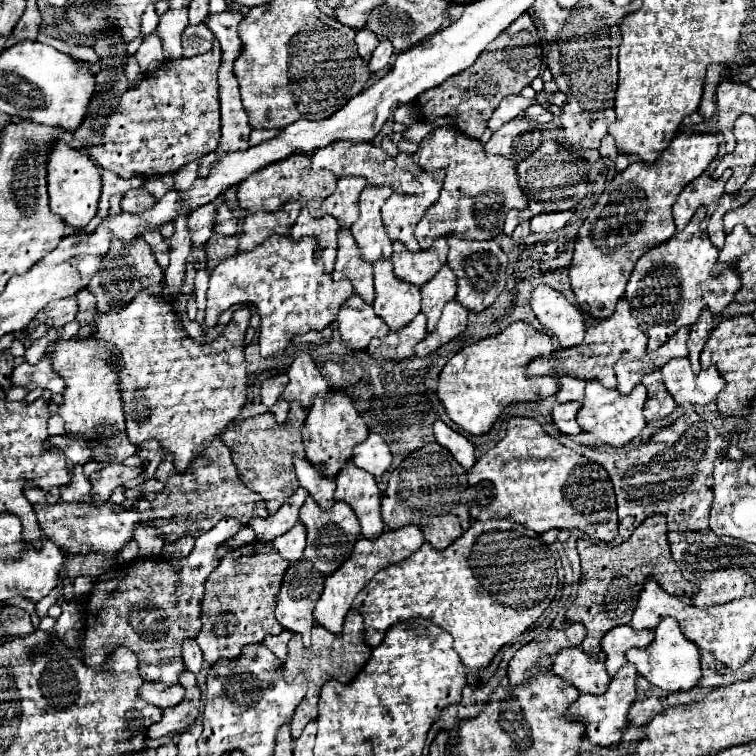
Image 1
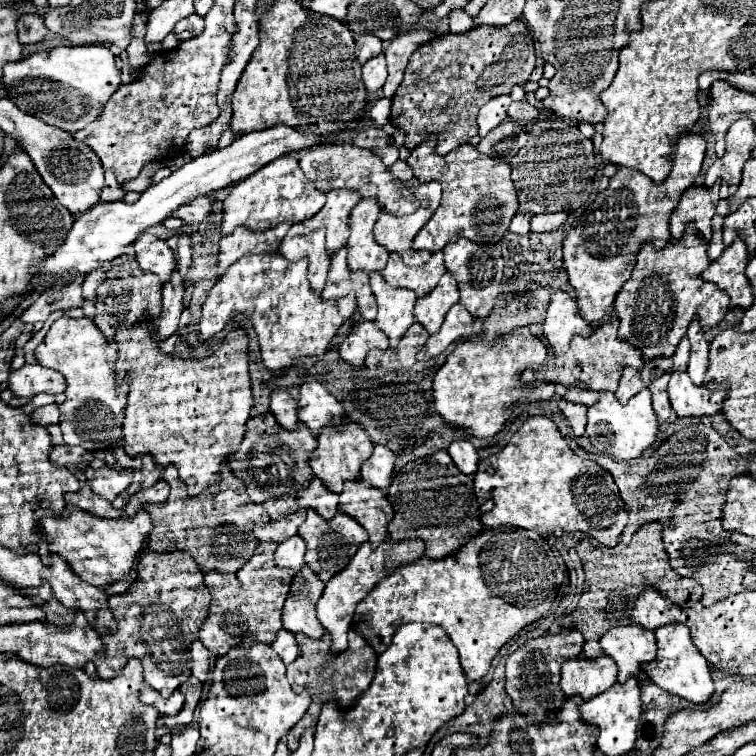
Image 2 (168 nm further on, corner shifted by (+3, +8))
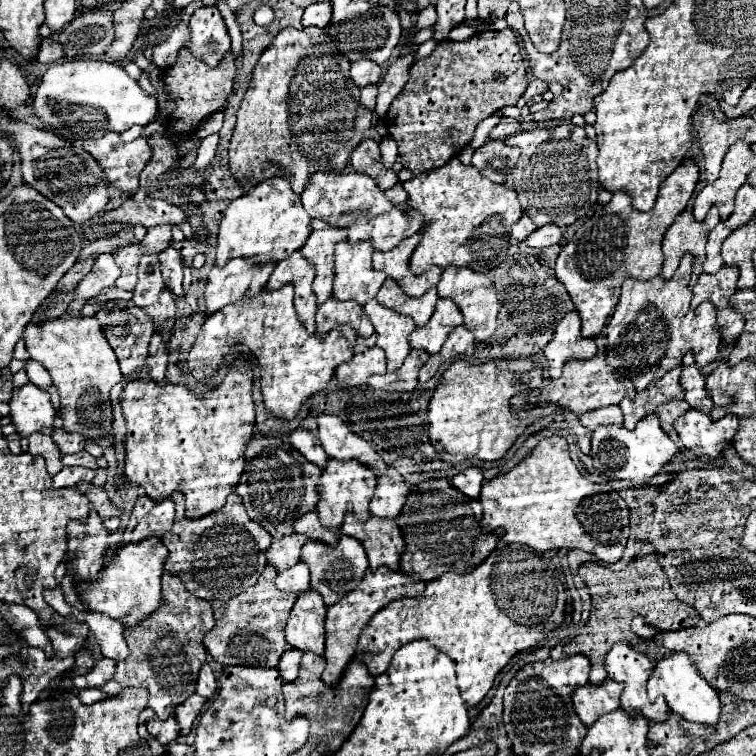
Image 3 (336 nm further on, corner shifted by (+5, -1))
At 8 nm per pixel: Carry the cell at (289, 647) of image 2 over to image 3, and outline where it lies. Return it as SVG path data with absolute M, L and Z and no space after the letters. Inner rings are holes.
M290 649L290 651L284 653L284 657L280 659L278 671L280 671L280 675L282 675L282 679L284 679L286 683L296 681L298 671L300 671L300 659L302 659L302 655L304 655L304 653L298 651L298 649Z

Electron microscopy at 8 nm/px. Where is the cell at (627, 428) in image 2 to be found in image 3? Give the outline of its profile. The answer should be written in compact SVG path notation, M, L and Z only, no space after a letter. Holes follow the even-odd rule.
M648 415L644 417L644 421L640 421L636 425L634 431L628 431L624 427L616 427L616 425L606 425L606 427L598 427L592 433L592 459L594 459L594 469L602 475L606 475L608 481L616 481L616 479L626 479L632 481L634 485L648 485L650 479L658 473L662 473L664 465L670 463L676 453L678 453L678 445L662 431L658 417L656 415Z

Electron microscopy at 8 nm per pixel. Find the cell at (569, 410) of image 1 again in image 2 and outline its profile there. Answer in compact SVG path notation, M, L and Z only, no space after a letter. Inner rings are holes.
M562 398L562 400L558 402L558 408L560 408L560 412L566 416L566 420L570 422L574 436L582 436L587 424L587 407L584 406L584 404L574 404L574 402L568 402L568 400Z

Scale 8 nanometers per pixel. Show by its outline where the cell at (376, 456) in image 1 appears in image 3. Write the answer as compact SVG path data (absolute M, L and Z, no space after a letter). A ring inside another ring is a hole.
M388 467L388 477L378 477L376 493L370 501L370 513L374 517L388 517L388 519L400 517L410 491L412 489L404 483L404 477L396 473L396 469Z

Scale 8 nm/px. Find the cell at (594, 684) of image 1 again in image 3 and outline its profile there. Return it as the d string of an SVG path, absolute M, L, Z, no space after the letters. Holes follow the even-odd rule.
M608 681L604 685L584 685L576 689L576 695L572 697L574 709L582 723L590 727L600 715L612 713L614 709L620 709L620 695L624 685L616 681Z

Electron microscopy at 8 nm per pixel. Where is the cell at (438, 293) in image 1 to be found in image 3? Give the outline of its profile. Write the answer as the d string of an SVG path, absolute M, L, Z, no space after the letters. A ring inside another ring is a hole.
M438 299L436 311L434 311L432 319L428 321L428 325L424 329L412 331L410 347L422 349L432 355L432 353L440 351L440 347L444 345L450 331L460 325L462 325L460 309L456 309L456 305L452 305L452 301L448 301L448 299Z

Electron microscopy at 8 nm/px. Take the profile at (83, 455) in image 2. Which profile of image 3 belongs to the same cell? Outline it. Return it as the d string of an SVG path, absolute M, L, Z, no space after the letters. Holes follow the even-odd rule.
M64 467L58 475L52 477L52 481L54 481L54 487L60 489L60 487L74 487L78 483L92 483L94 475L96 473L86 467Z

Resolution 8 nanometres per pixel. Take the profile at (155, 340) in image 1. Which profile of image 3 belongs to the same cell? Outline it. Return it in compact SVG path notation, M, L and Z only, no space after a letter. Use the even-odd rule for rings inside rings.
M238 359L226 373L220 387L208 391L202 399L188 391L184 385L154 383L154 381L128 381L120 393L120 405L126 419L126 467L124 477L128 483L146 489L146 495L154 501L168 499L174 491L186 497L186 517L200 519L208 513L224 507L226 497L234 491L240 475L244 471L244 449L254 433L254 401L252 401L252 371L246 369L248 363Z

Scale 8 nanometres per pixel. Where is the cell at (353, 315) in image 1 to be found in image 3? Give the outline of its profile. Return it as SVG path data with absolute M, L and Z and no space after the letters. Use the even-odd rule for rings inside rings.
M372 347L354 355L348 365L340 365L340 369L336 369L336 379L342 387L360 387L368 383L368 377L382 373L386 373L386 355L380 347Z

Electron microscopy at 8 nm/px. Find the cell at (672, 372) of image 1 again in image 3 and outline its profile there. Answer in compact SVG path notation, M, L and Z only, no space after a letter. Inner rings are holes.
M690 409L674 423L674 429L680 443L700 461L716 463L718 457L732 445L738 431L738 419L734 415L726 415L720 421L712 421L710 415Z

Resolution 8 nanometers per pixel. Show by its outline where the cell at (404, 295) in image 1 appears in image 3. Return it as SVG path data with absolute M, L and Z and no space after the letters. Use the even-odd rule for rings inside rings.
M376 299L368 301L368 305L364 305L364 311L376 329L376 345L386 353L388 371L392 373L400 369L410 353L408 335L414 331L412 321L404 321L404 317L400 317L398 313L384 309L376 303Z

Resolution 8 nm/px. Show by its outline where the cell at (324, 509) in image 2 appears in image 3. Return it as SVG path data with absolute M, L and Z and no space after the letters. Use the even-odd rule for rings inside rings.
M306 513L304 517L296 519L294 529L296 529L296 533L302 533L312 541L320 541L330 547L336 547L336 543L338 543L336 533L332 529L324 529L324 525L320 525L320 519L316 517L316 513Z

